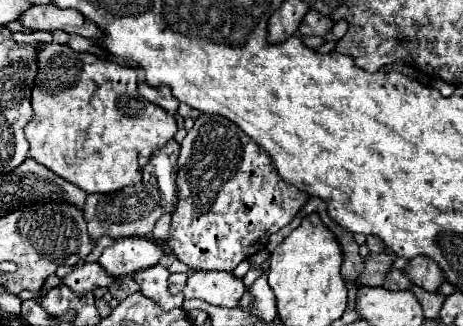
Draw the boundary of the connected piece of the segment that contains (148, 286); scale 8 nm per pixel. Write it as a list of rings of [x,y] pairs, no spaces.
[[[161,264],[153,266],[153,270],[139,270],[133,274],[133,280],[139,284],[139,290],[147,296],[153,298],[163,310],[173,310],[183,304],[183,294],[169,294],[167,292],[167,278],[169,270]]]

